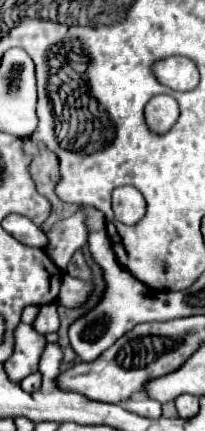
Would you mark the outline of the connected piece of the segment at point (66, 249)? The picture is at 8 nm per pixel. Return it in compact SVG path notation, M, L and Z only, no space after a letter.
M81 208L71 218L59 220L55 228L47 232L47 238L49 238L47 254L61 270L65 270L73 252L87 244L87 236L89 236L89 230L85 224L85 210Z

